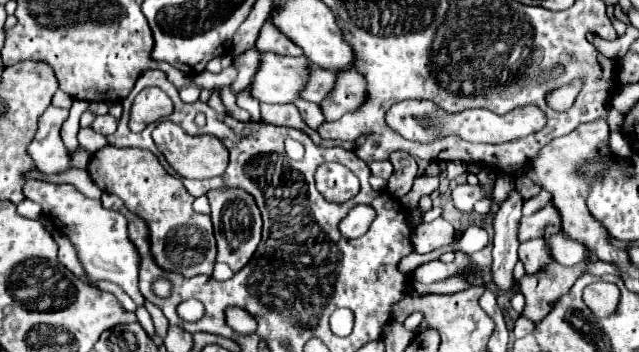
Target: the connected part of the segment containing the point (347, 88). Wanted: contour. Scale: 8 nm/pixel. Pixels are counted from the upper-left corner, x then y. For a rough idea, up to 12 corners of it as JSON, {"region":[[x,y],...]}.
{"region":[[358,70],[338,72],[324,116],[356,112],[368,98]]}

